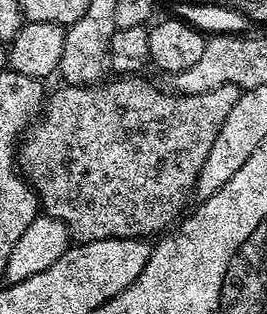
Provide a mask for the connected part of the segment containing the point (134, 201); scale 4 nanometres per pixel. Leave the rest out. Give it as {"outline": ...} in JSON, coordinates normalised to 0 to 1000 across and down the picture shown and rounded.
{"outline":[[[438,245],[427,248],[427,264],[397,261],[390,271],[341,277],[228,271],[202,303],[195,293],[172,312],[150,366],[124,382],[64,468],[64,529],[94,580],[139,618],[150,669],[206,704],[232,710],[288,774],[386,768],[390,761],[536,761],[584,752],[637,717],[659,713],[670,688],[697,669],[693,643],[704,640],[708,621],[715,634],[727,618],[745,538],[760,538],[760,513],[775,513],[775,487],[790,487],[790,459],[805,449],[820,411],[835,411],[835,385],[850,385],[850,360],[865,360],[880,322],[895,322],[906,293],[906,280],[880,271],[820,271],[813,283],[790,283],[768,296],[667,303],[629,287],[625,293],[599,290],[581,268],[554,264],[551,255],[528,248],[543,245]]]}

